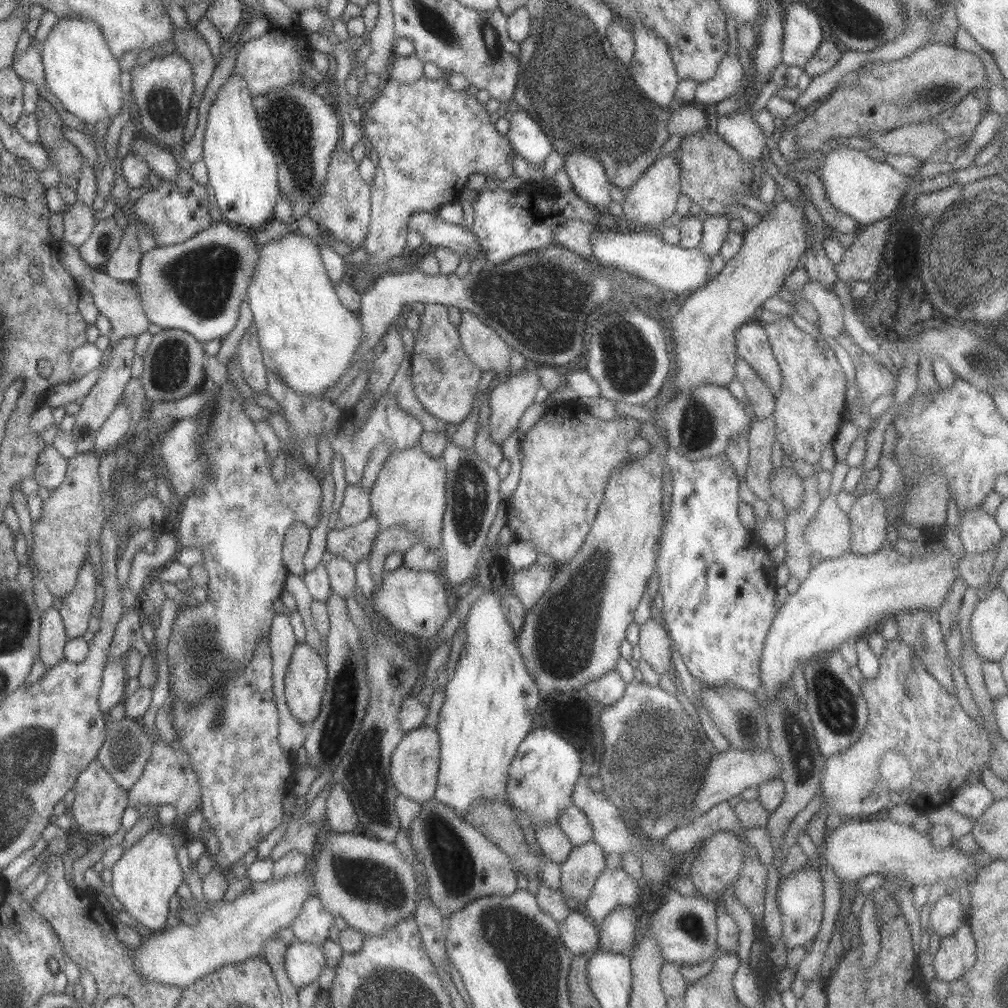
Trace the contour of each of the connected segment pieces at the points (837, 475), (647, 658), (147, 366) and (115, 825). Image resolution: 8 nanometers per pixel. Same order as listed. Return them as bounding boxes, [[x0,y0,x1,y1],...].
[[804,461,851,560],[638,617,674,675],[138,329,207,403],[69,758,127,840]]

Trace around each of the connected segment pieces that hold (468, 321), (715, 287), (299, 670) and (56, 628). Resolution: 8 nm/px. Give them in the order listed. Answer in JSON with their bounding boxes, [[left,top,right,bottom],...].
[[456,310,511,381],[669,199,809,392],[283,643,326,726],[38,607,67,669]]

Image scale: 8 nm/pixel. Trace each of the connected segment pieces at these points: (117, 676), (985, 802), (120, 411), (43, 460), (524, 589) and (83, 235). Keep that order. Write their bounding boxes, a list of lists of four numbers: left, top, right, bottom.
[[97,659,126,714],[949,781,993,818],[93,398,131,455],[32,445,67,492],[509,562,553,610],[61,202,95,247]]

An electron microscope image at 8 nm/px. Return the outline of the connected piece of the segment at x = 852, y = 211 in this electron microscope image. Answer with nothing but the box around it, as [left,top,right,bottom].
[817,148,920,228]

